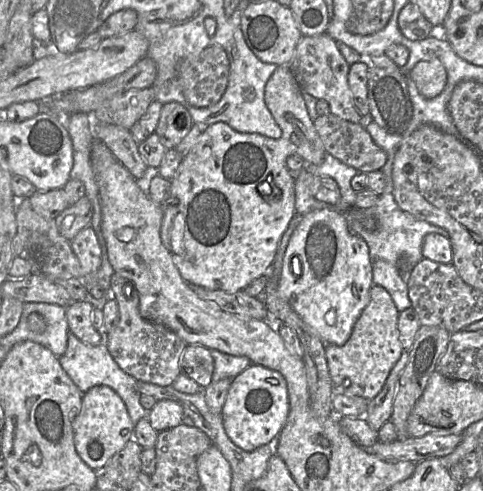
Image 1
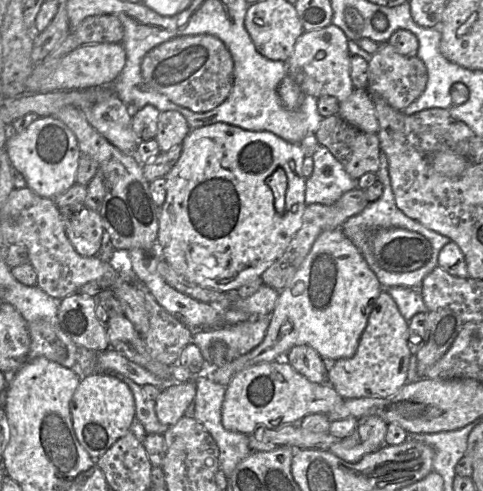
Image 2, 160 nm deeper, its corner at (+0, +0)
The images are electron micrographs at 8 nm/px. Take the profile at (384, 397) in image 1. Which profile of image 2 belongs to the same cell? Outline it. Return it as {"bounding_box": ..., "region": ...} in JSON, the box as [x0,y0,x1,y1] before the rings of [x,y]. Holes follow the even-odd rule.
{"bounding_box":[328,416,387,463],"region":[[[367,416],[358,420],[351,436],[342,439],[328,450],[338,458],[357,463],[365,455],[386,446],[387,423],[378,416]]]}

